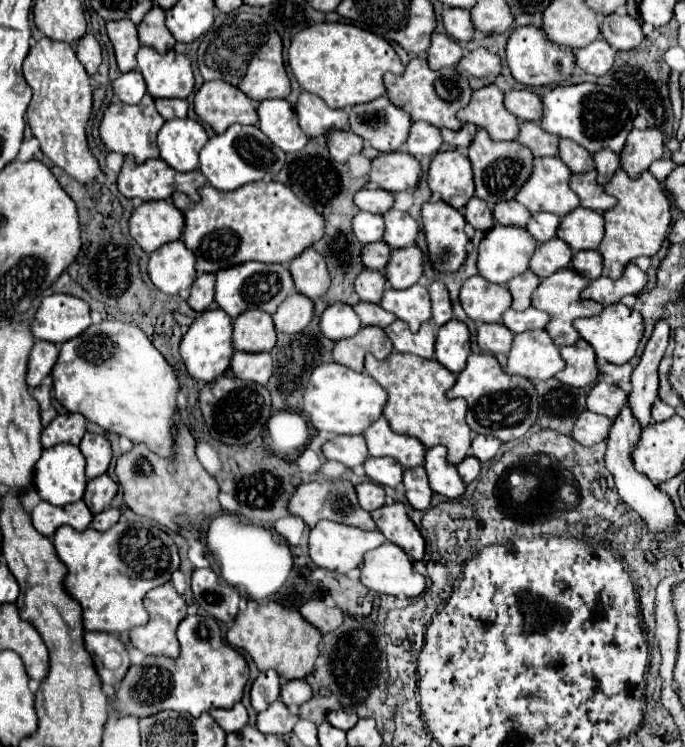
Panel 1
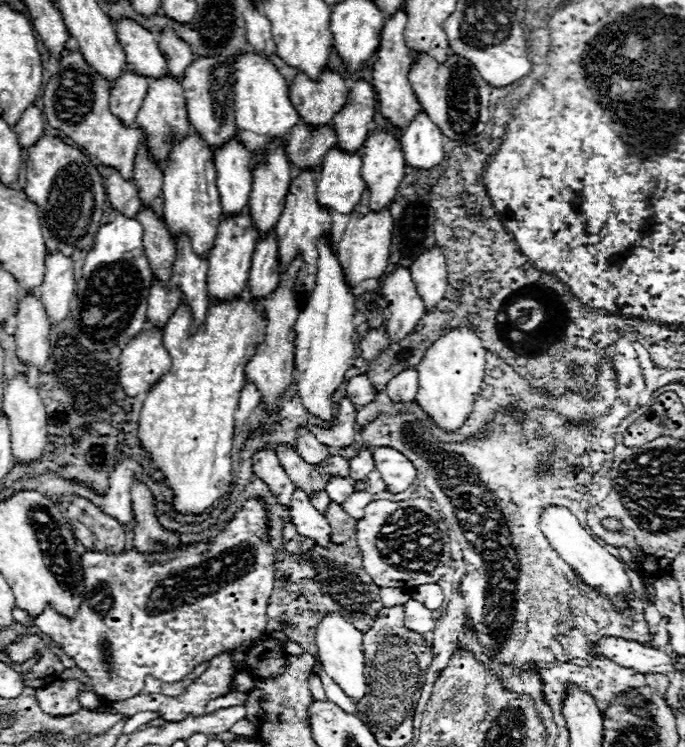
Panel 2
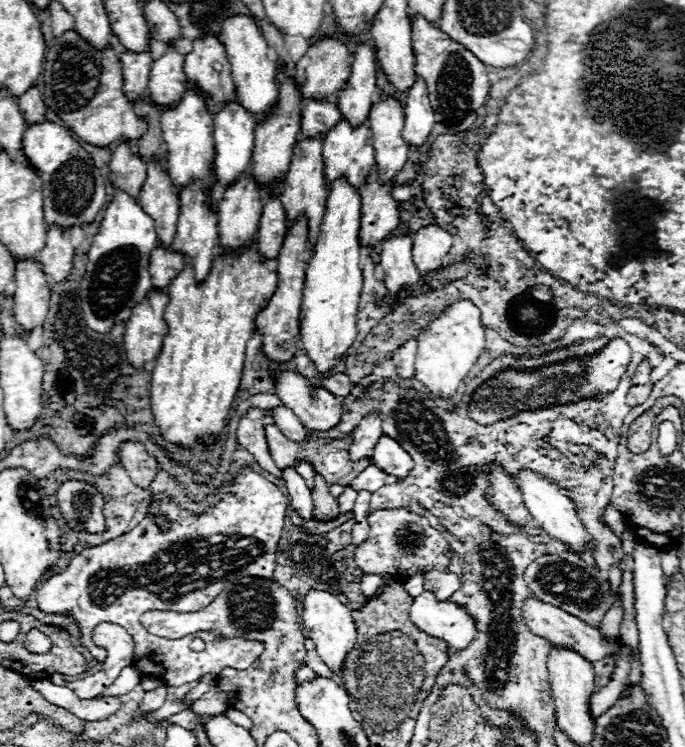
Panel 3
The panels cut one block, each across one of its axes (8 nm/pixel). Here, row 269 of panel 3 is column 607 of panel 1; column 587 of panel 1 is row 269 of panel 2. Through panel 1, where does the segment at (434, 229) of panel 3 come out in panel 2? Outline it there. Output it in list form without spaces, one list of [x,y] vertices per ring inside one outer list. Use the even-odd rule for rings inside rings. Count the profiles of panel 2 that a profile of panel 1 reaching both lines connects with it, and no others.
[[[438,246],[430,248],[422,256],[416,258],[412,264],[412,280],[416,284],[416,290],[420,292],[420,298],[424,300],[424,308],[434,308],[444,296],[446,296],[446,260]]]

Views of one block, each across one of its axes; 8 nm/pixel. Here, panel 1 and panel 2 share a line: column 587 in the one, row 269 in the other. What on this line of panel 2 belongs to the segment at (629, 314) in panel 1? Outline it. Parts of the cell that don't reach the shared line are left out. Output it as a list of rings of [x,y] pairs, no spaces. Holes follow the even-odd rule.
[[[324,240],[318,242],[320,258],[318,258],[318,274],[316,274],[316,288],[310,296],[310,302],[298,314],[294,324],[296,340],[294,340],[294,366],[298,376],[294,384],[298,388],[298,396],[302,406],[316,418],[324,422],[334,420],[334,406],[332,396],[344,382],[346,370],[350,368],[350,358],[356,352],[352,342],[354,332],[354,296],[344,280],[342,268],[338,258],[332,254]]]

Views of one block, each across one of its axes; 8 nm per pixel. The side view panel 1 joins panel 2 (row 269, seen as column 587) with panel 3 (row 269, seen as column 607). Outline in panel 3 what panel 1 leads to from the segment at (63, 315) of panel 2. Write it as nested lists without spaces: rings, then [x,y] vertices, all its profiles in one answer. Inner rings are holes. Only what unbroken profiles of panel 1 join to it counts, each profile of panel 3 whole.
[[[48,226],[44,250],[40,250],[38,254],[38,262],[44,268],[48,280],[64,282],[74,268],[72,260],[74,260],[74,248],[70,244],[68,234],[56,226]]]

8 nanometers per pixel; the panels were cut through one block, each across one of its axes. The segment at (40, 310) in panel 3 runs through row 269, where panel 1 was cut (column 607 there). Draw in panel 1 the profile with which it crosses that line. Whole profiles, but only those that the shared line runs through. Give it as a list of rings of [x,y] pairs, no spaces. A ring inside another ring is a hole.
[[[610,14],[604,18],[600,28],[602,36],[608,40],[608,44],[616,46],[616,50],[632,50],[646,38],[640,22],[628,14],[626,16]]]

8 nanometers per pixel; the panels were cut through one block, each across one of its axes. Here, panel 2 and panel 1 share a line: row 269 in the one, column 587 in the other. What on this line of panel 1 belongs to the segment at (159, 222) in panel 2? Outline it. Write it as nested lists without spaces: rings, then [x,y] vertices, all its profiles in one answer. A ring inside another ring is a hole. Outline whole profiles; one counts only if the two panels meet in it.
[[[560,140],[560,158],[566,160],[566,166],[574,172],[590,172],[594,170],[594,158],[586,148],[576,144],[574,140]]]

